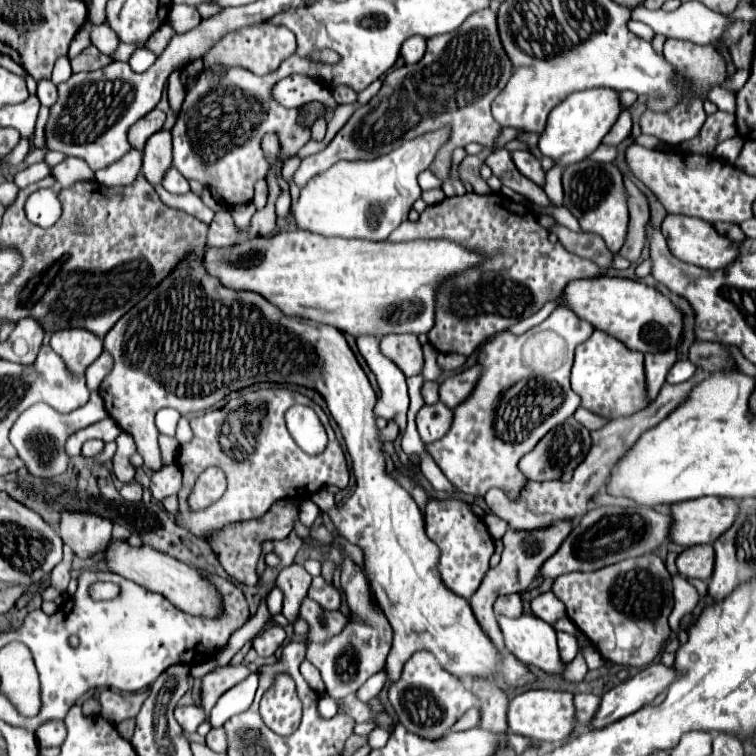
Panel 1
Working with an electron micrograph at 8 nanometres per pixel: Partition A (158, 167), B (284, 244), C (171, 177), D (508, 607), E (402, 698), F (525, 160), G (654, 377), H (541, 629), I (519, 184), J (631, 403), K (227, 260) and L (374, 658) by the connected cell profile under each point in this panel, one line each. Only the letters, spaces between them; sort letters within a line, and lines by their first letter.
A
B K
C
D
E
F
G
H
I
J
L

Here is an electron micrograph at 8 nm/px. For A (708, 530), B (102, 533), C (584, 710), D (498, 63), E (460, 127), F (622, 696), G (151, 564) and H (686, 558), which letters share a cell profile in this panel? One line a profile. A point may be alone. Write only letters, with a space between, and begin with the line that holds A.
A
B
C
D E
F
G
H

